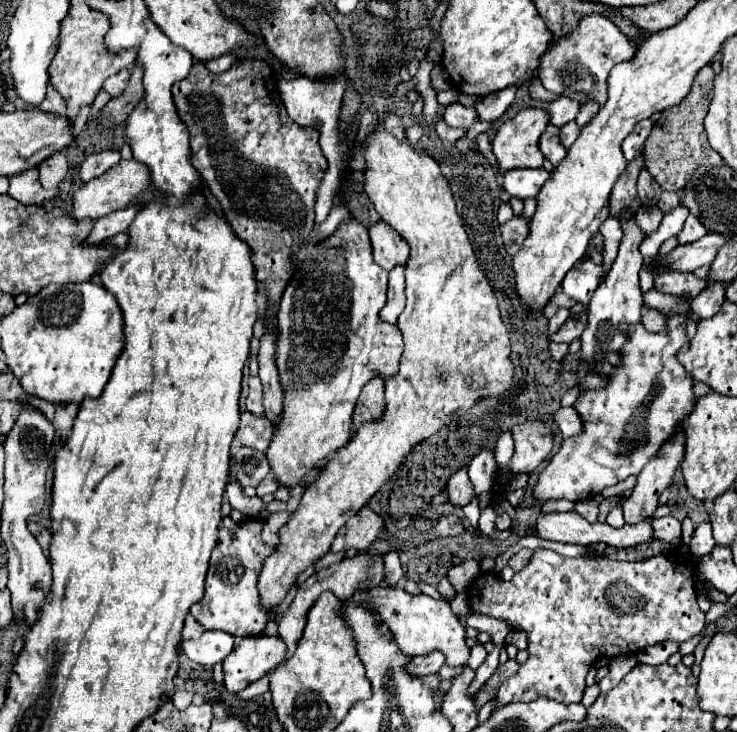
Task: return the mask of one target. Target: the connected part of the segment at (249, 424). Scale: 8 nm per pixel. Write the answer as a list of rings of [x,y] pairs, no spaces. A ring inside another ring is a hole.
[[[246,411],[242,415],[242,425],[240,425],[240,431],[236,433],[236,437],[244,445],[250,445],[252,449],[265,452],[268,443],[270,443],[270,437],[272,437],[270,421],[260,419],[260,417]]]

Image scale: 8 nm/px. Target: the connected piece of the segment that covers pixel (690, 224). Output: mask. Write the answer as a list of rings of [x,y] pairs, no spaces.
[[[688,215],[686,223],[684,223],[684,229],[678,233],[676,239],[678,239],[680,245],[686,245],[686,243],[692,243],[692,241],[704,237],[706,233],[708,233],[708,231],[704,229],[704,225],[702,225],[694,215]]]

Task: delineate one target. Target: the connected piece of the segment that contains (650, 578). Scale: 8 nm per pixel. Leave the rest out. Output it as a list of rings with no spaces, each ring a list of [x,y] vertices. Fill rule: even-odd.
[[[538,547],[530,563],[512,581],[502,581],[494,571],[478,575],[468,587],[468,601],[474,613],[506,619],[514,629],[528,635],[530,659],[518,669],[516,677],[504,681],[498,689],[494,709],[538,697],[566,705],[580,703],[586,689],[586,673],[602,655],[636,655],[644,647],[656,645],[656,637],[658,643],[682,643],[700,635],[706,623],[706,615],[700,611],[694,593],[694,567],[690,567],[686,557],[680,559],[678,553],[626,563],[588,555],[564,559],[556,551]]]

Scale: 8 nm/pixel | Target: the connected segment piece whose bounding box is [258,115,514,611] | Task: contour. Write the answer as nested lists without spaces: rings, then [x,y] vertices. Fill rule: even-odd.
[[[388,115],[386,121],[380,121],[372,135],[364,141],[364,159],[366,195],[370,197],[380,219],[396,229],[396,233],[410,245],[410,259],[406,265],[406,309],[400,313],[400,319],[396,323],[404,337],[404,353],[400,357],[400,369],[392,377],[384,379],[386,407],[382,419],[364,423],[348,441],[348,445],[336,451],[320,467],[316,481],[302,493],[302,499],[296,511],[290,515],[290,521],[278,531],[280,543],[264,561],[258,577],[260,607],[264,611],[272,611],[276,605],[280,605],[288,589],[296,583],[298,575],[330,551],[330,545],[340,527],[360,507],[364,507],[390,477],[394,477],[394,473],[402,465],[402,459],[416,443],[434,435],[442,425],[464,415],[476,399],[504,395],[512,387],[514,367],[508,359],[508,327],[504,325],[498,311],[498,301],[494,297],[490,281],[478,265],[462,217],[456,211],[448,179],[442,175],[440,165],[430,155],[426,155],[420,145],[408,143],[402,119],[396,115]]]

